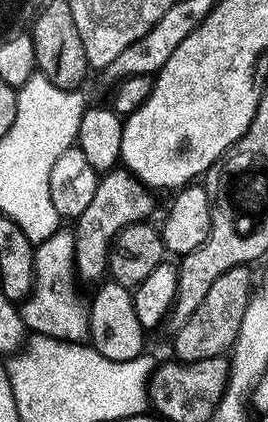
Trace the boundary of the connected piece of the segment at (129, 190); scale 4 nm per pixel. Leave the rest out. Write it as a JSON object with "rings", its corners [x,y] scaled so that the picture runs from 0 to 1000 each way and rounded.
{"rings":[[[440,396],[373,427],[343,483],[284,521],[287,543],[280,540],[272,552],[284,571],[287,649],[306,668],[373,668],[403,649],[414,578],[463,543],[496,531],[545,526],[563,514],[556,509],[578,491],[567,469],[567,455],[470,398]]]}

